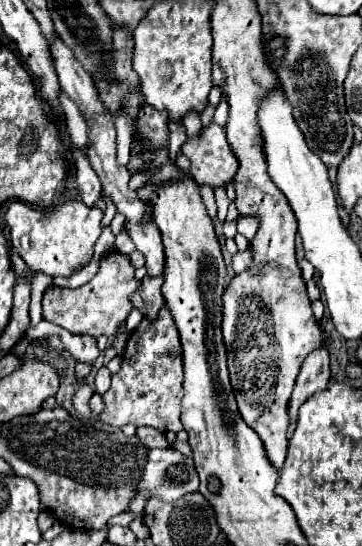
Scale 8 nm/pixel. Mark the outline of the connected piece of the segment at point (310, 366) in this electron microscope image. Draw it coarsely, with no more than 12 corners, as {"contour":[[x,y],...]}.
{"contour":[[321,347],[301,365],[291,401],[289,435],[297,411],[315,393],[327,389],[329,353]]}

